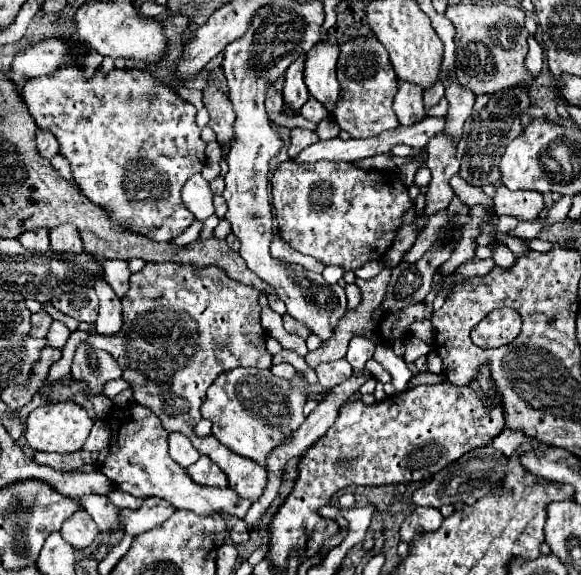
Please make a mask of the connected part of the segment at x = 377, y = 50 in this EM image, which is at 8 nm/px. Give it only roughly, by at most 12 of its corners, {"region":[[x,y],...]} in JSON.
{"region":[[376,37],[340,45],[334,121],[354,139],[398,127],[398,79]]}

